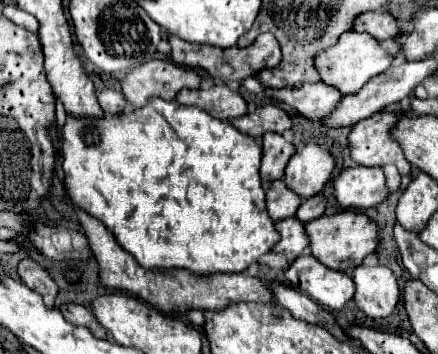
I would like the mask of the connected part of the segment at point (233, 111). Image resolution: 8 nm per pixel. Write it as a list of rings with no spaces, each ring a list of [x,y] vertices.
[[[224,83],[215,85],[208,90],[199,89],[194,95],[191,91],[182,89],[176,99],[182,105],[204,109],[220,121],[228,121],[228,119],[248,113],[248,103],[244,101],[244,97]]]

